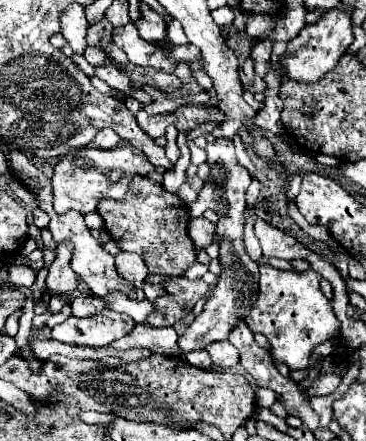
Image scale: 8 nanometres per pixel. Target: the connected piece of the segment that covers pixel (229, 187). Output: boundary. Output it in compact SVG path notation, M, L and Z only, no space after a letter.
M217 139L213 145L205 147L207 151L207 163L211 165L213 173L213 183L207 183L199 199L193 203L193 207L215 207L219 213L219 223L217 223L217 237L219 239L243 239L243 211L245 211L245 201L247 201L247 187L251 183L251 175L245 167L237 163L235 157L235 145L231 139Z

